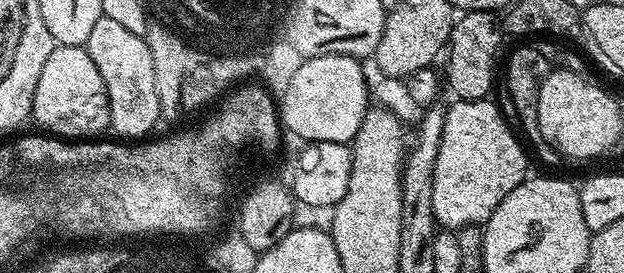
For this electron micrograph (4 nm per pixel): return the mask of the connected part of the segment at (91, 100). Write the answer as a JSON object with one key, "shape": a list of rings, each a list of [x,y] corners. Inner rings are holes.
{"shape":[[[53,45],[46,65],[42,67],[42,76],[38,76],[38,88],[34,88],[31,121],[44,129],[41,131],[61,139],[92,140],[109,129],[111,111],[106,84],[94,60],[90,60],[87,48]]]}

